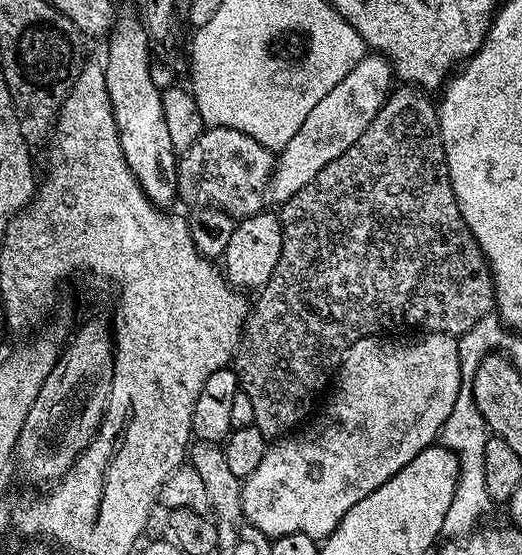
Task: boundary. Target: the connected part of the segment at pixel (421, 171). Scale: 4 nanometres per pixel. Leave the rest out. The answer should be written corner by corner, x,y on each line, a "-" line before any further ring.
405,83
399,84
383,103
379,113
372,119
371,125
367,127
367,130
364,131
358,139
356,139
356,143
352,143
352,147
348,147
348,151
344,151
344,155
340,155
340,159
332,159
332,163
328,163
328,167
324,167
324,171
320,171
320,175
316,175
316,179
312,179
312,183
308,183
308,187
300,187
300,191
296,191
296,195
292,195
292,199
281,202
282,250
280,251
280,259
276,263
276,271
268,279
268,283
263,285
260,292
257,294
257,297
259,296
258,302
256,302
255,305
253,302
252,308
249,310
246,319
246,327
242,330
242,339
238,342
238,352
234,354
234,360
232,362
234,374
238,376
239,390
242,390
244,394
248,395
249,401
253,406
253,414
255,415
253,425
260,431
260,435
264,435
267,439
281,439
287,436
291,431
297,430
299,426
315,412
314,404
317,403
318,396
320,396
322,392
324,392
323,394
327,392
332,378
337,374
338,367
342,364
348,347
352,347
352,343
365,341
373,338
375,335
385,334
387,331
401,330
398,329
401,325
415,325
415,327
418,328
415,330
418,331
433,331
435,333
461,335
467,333
472,327
476,327
476,323
480,323
480,319
491,316
491,314
495,312
494,276
490,274
490,265
486,261
486,256
482,254
481,247
476,243
476,239
472,235
468,223
464,223
464,215
460,215
460,207
456,203
456,195
452,191
452,183
450,182
450,176
448,175
448,163
446,162
446,156
444,155
444,143
442,142
440,123
438,122
438,106
433,100
430,102
430,97
431,94
427,92
427,90
419,89
416,85
408,85

